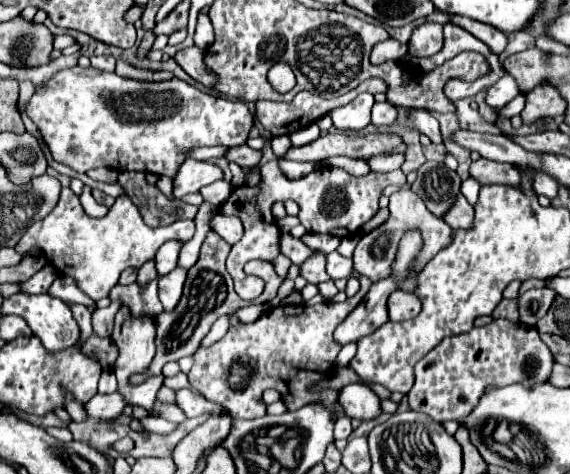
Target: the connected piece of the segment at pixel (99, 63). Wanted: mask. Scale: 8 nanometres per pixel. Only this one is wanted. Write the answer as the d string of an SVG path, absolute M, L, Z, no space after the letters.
M90 57L90 61L92 61L92 67L100 71L110 71L110 73L114 71L114 63L116 63L114 57Z

